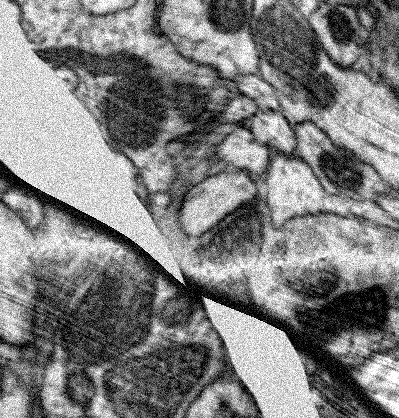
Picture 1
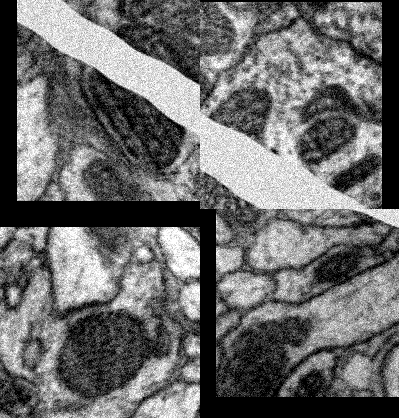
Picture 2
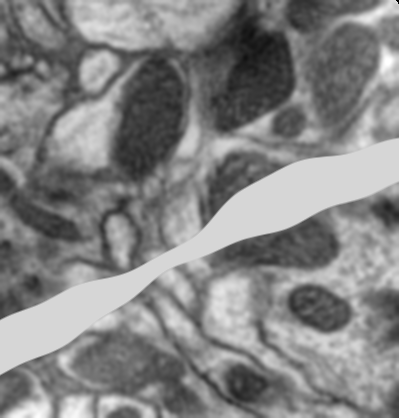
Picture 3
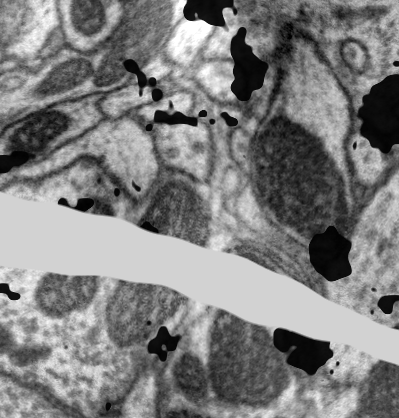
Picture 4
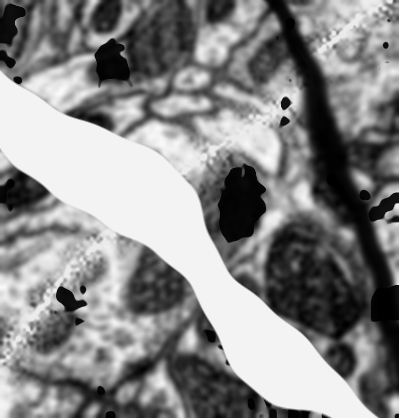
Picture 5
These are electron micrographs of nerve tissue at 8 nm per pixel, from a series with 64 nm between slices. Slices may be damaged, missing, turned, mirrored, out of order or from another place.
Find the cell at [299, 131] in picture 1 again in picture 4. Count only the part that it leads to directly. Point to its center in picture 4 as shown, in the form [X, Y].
[29, 140]

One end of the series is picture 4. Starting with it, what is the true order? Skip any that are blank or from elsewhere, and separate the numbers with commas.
4, 3, 5, 1, 2

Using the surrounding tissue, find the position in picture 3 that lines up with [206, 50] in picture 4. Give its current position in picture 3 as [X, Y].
[104, 262]

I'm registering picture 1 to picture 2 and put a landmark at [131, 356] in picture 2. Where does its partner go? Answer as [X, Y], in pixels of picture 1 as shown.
[156, 109]

